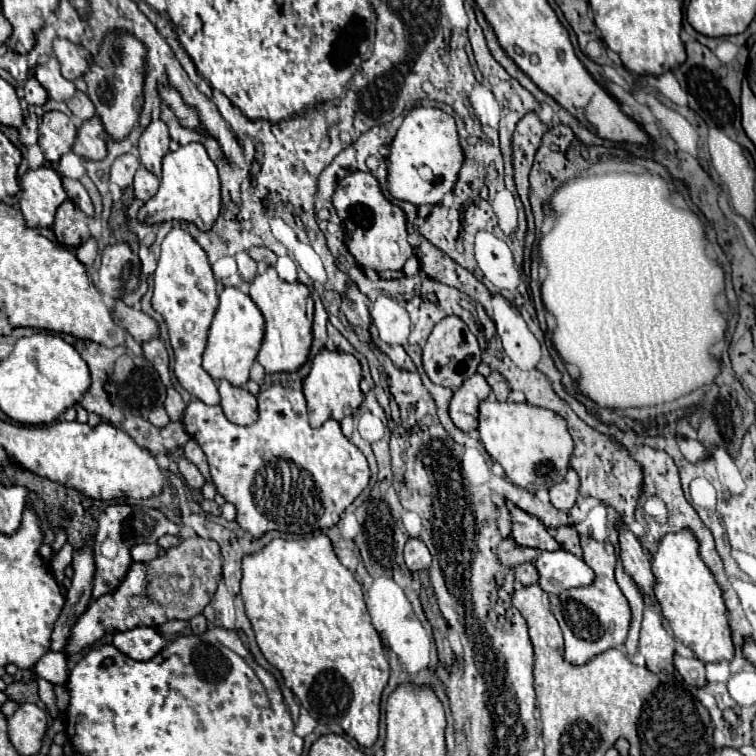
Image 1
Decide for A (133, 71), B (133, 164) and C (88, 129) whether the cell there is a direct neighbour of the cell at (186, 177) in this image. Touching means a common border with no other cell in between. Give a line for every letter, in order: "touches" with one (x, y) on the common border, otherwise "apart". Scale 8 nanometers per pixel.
A: apart
B: apart
C: apart

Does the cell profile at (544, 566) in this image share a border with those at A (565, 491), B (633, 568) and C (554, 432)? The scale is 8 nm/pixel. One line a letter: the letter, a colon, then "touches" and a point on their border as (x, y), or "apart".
A: apart
B: apart
C: apart

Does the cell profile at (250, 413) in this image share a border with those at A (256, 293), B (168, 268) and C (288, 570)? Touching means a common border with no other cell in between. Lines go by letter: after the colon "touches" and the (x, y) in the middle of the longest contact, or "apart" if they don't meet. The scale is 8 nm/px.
A: apart
B: touches (218, 392)
C: apart

